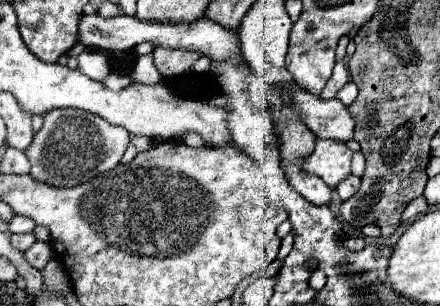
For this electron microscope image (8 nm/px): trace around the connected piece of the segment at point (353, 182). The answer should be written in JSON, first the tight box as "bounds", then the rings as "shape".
{"bounds":[336,174,360,200],"shape":[[[350,174],[346,180],[342,180],[342,182],[336,186],[336,192],[338,192],[338,196],[340,196],[342,200],[348,200],[350,194],[354,194],[354,192],[358,190],[358,186],[360,186],[360,178],[354,176],[354,174]]]}

